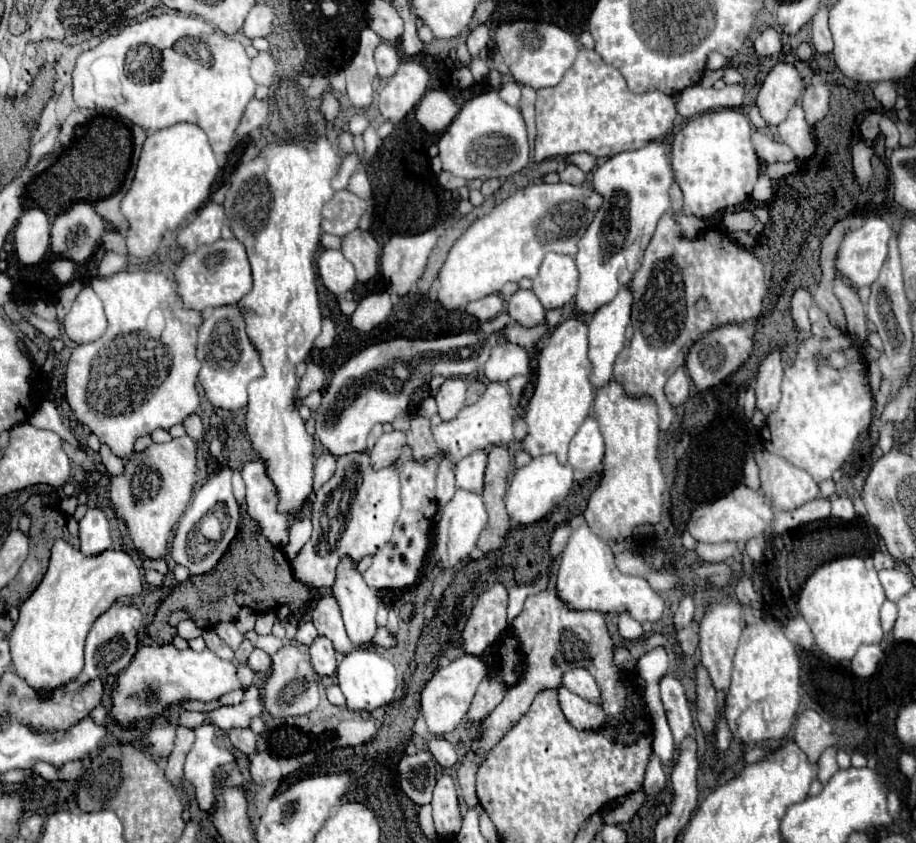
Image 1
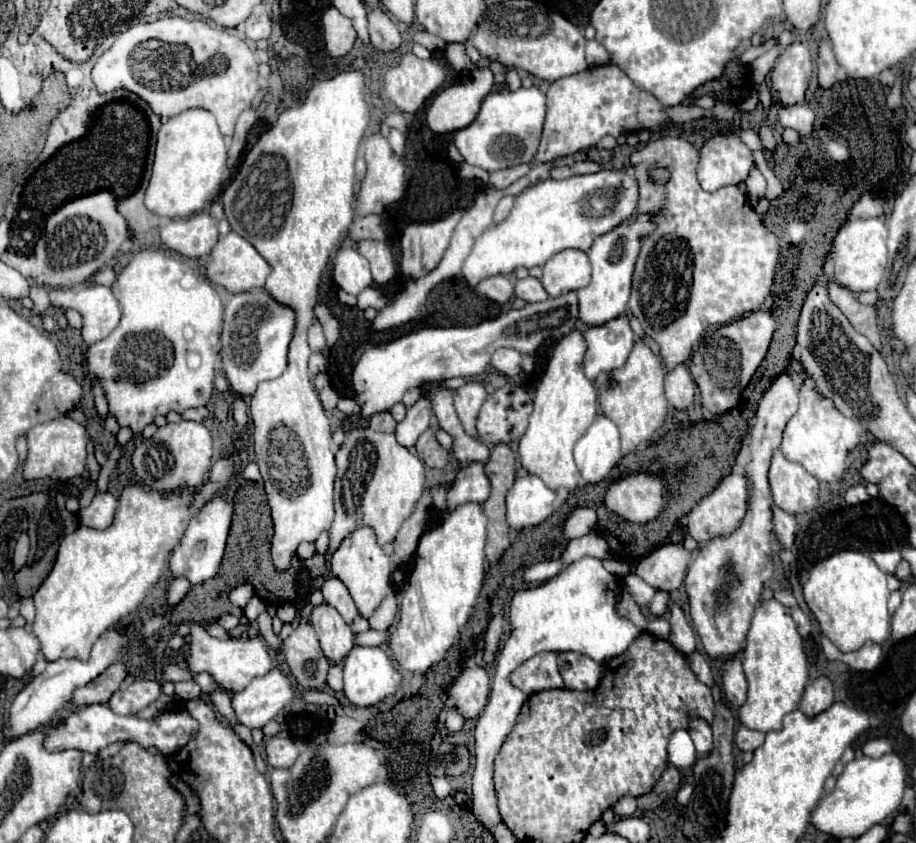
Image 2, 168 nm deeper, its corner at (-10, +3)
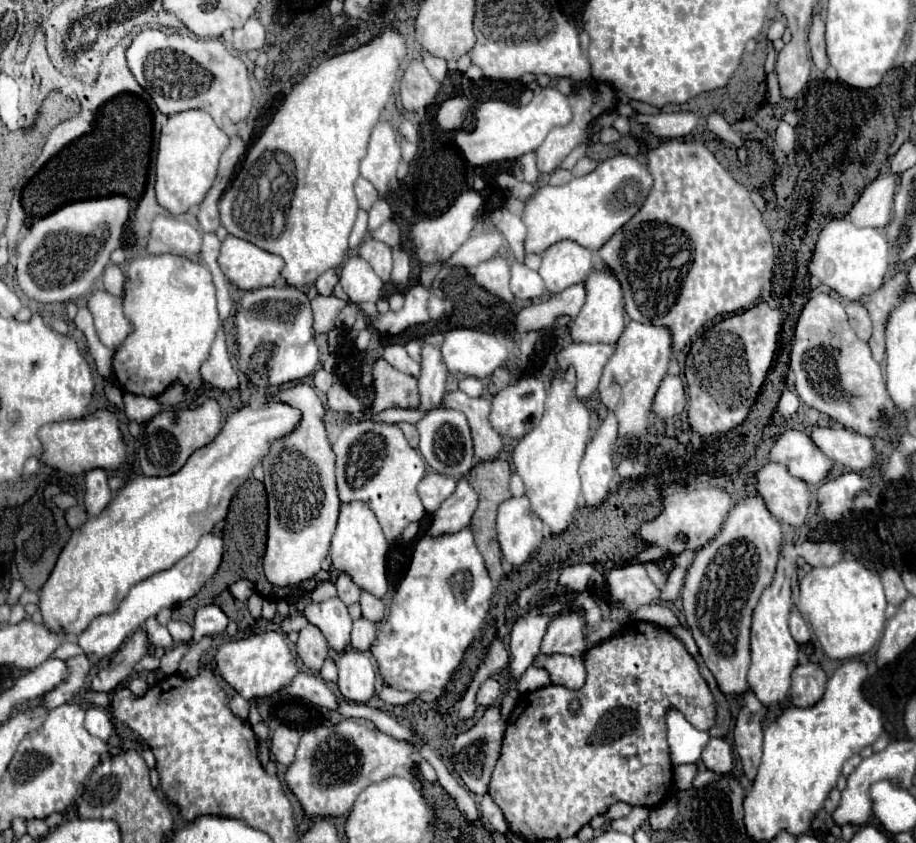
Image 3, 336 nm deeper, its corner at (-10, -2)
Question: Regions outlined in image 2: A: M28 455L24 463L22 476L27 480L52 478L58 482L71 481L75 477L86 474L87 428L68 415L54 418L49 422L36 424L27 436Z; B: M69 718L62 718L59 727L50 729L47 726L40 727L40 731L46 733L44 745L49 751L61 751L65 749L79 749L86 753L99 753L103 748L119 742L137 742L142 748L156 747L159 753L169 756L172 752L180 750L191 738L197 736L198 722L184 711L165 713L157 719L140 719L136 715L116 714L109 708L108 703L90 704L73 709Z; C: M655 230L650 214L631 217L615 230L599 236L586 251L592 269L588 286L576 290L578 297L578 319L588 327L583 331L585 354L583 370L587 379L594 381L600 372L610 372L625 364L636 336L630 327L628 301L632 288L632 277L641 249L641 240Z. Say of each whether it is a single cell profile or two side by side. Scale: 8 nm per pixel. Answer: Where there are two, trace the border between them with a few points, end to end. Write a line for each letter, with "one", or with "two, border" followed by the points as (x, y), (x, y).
A: one
B: one
C: two, border (627, 314), (614, 317), (602, 325), (588, 327)

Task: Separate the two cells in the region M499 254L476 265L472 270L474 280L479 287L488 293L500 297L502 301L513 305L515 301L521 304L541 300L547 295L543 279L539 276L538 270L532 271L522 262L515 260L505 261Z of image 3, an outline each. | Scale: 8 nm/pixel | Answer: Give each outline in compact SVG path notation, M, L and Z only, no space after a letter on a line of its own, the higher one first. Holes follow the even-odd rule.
M499 254L489 261L476 265L472 273L479 287L496 295L496 297L500 297L505 303L513 305L515 298L510 290L511 263L509 260L507 263L505 259L501 258L502 255Z
M511 261L510 290L515 301L521 304L531 303L531 301L541 300L547 295L543 279L539 276L538 270L532 271L522 262Z

